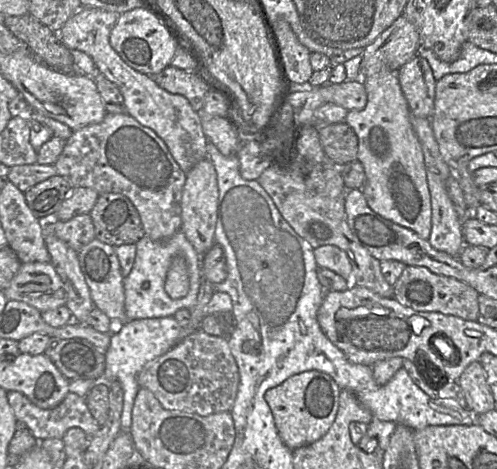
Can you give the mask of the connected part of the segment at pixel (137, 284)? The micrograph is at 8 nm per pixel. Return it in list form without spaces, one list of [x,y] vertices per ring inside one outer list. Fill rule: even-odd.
[[[180,230],[171,238],[161,241],[152,240],[145,235],[135,245],[135,262],[131,272],[123,281],[125,316],[127,321],[174,316],[180,309],[190,310],[196,303],[202,282],[201,256],[203,255],[196,252],[183,231]],[[176,255],[183,255],[185,257],[190,282],[188,294],[180,299],[170,298],[164,289],[167,272],[170,268],[172,258]]]

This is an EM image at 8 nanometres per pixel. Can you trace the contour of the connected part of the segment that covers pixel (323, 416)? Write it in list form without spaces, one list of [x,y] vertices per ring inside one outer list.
[[[310,370],[289,377],[265,393],[279,437],[291,451],[309,445],[326,434],[337,414],[340,391],[328,374]]]

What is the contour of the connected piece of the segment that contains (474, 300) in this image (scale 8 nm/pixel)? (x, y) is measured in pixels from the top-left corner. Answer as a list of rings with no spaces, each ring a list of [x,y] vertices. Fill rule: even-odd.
[[[406,266],[393,287],[393,298],[415,311],[439,312],[467,321],[477,321],[479,316],[479,293],[474,288],[455,278],[434,274],[426,267]]]

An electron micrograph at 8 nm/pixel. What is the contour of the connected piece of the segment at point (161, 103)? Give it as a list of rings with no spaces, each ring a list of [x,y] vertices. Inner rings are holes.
[[[82,6],[59,30],[59,40],[70,51],[79,50],[89,55],[98,72],[114,83],[124,98],[126,113],[135,118],[141,125],[152,129],[167,145],[171,155],[180,168],[187,173],[199,161],[207,157],[208,140],[203,133],[201,118],[189,101],[182,95],[172,94],[162,89],[151,76],[140,73],[127,65],[110,44],[110,34],[121,14],[97,8]]]

